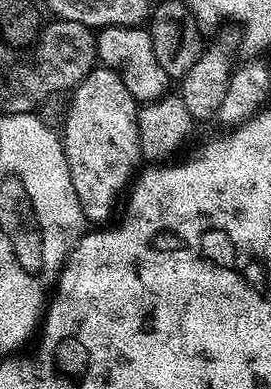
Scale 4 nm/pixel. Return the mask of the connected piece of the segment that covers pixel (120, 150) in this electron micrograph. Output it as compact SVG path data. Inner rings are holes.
M94 67L70 97L73 98L65 117L63 144L67 167L71 167L71 183L75 183L75 195L79 195L79 207L83 207L86 222L105 223L121 192L123 197L130 188L138 172L137 164L143 161L137 126L139 103L127 91L117 70L108 67Z

